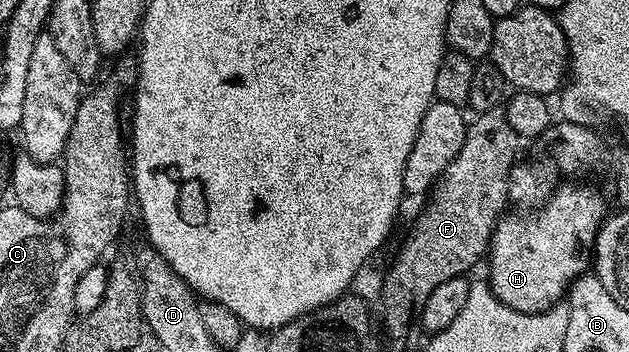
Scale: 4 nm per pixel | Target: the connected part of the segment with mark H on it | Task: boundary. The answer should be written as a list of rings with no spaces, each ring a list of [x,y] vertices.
[[[562,184],[541,209],[514,213],[499,218],[494,234],[490,237],[490,290],[516,312],[543,314],[545,310],[559,305],[567,297],[571,284],[591,269],[594,242],[608,217],[606,202],[590,186]]]

